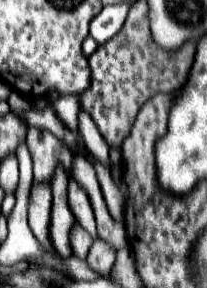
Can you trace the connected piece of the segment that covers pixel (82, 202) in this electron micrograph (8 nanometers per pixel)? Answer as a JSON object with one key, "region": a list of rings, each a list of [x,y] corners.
{"region":[[[75,179],[69,181],[69,207],[71,207],[73,215],[77,217],[77,223],[79,223],[85,231],[89,231],[89,235],[95,239],[97,233],[95,233],[95,217],[93,217],[93,209],[91,209],[87,191],[81,189],[81,187],[77,185]]]}

